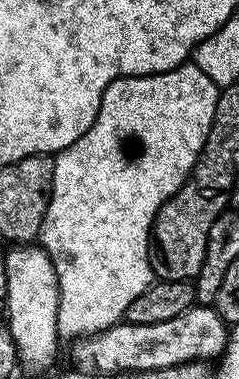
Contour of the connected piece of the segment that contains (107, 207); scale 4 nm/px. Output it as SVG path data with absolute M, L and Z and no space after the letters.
M183 64L172 68L168 72L159 74L145 74L144 76L132 76L130 78L117 78L110 82L100 100L100 112L96 112L96 120L80 140L68 144L68 148L57 151L53 159L54 175L52 176L52 192L50 203L46 209L46 215L42 221L40 245L46 255L52 260L52 268L56 270L58 277L58 337L59 339L77 340L92 334L98 334L109 326L117 326L126 317L128 304L136 300L136 296L143 294L155 281L154 269L150 267L150 232L154 228L154 218L158 210L171 196L184 185L186 178L198 163L202 155L204 144L210 135L210 129L216 116L216 104L220 87L201 71L201 68L193 64Z

